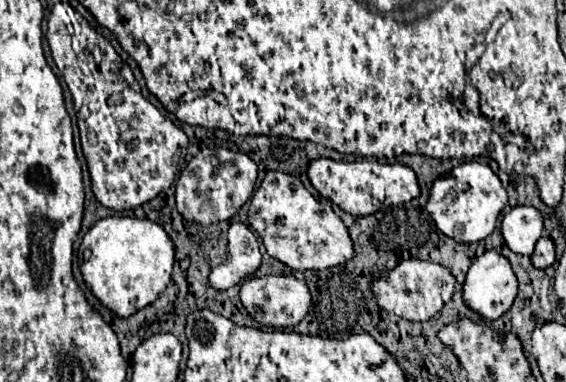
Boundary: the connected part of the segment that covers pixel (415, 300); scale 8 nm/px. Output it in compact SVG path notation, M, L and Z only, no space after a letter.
M410 259L402 261L392 271L382 271L376 277L372 289L376 291L376 301L386 311L410 321L428 321L452 299L454 287L456 287L456 277L444 265L422 259Z

